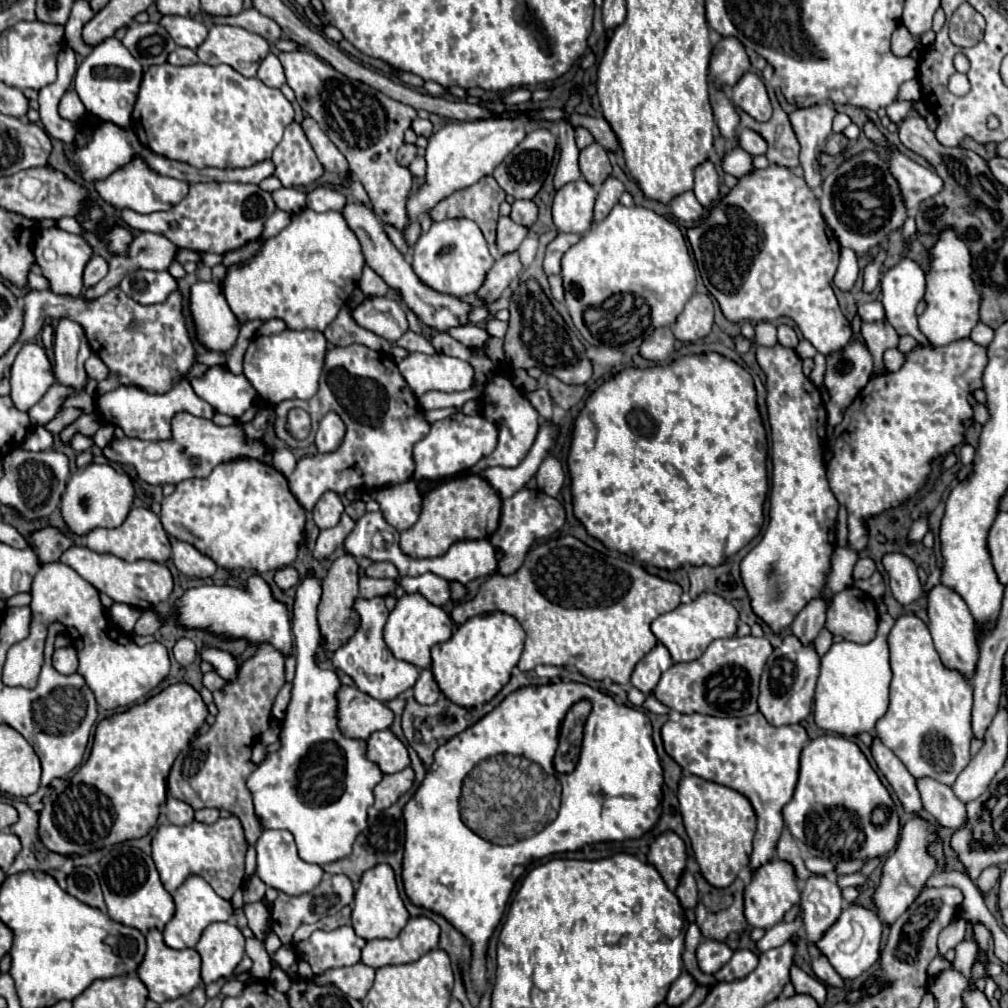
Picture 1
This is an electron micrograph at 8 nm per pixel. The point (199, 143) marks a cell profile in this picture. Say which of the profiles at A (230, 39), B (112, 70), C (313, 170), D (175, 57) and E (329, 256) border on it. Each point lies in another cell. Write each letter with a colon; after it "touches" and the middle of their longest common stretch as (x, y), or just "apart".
A: touches (230, 67)
B: touches (136, 99)
C: touches (281, 138)
D: touches (182, 65)
E: apart

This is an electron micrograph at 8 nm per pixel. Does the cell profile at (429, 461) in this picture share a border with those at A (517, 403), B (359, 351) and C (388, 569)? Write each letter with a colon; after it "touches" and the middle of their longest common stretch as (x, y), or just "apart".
A: touches (497, 439)
B: touches (413, 449)
C: apart

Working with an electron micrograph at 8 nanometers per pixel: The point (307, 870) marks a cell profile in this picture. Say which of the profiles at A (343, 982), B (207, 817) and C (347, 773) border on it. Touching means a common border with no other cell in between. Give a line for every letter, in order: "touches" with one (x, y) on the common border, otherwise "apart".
A: apart
B: apart
C: touches (295, 844)

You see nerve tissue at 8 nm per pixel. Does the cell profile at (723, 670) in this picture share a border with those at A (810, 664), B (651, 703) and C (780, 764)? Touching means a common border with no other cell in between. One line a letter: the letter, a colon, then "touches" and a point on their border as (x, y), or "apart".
A: touches (760, 678)
B: touches (661, 702)
C: touches (716, 716)

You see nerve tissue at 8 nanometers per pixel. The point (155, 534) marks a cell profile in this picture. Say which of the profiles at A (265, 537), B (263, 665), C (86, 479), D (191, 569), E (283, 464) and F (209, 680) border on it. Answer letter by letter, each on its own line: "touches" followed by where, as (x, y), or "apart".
A: touches (163, 527)
B: apart
C: touches (110, 528)
D: touches (170, 547)
E: apart
F: apart

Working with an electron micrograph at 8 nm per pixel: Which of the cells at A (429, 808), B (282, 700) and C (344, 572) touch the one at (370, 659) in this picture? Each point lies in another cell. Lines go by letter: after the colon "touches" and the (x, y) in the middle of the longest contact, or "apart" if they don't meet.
A: apart
B: apart
C: touches (356, 630)

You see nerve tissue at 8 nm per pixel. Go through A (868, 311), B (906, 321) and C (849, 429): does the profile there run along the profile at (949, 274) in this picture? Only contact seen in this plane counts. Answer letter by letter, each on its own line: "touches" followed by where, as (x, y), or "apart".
A: apart
B: touches (923, 333)
C: touches (950, 343)

